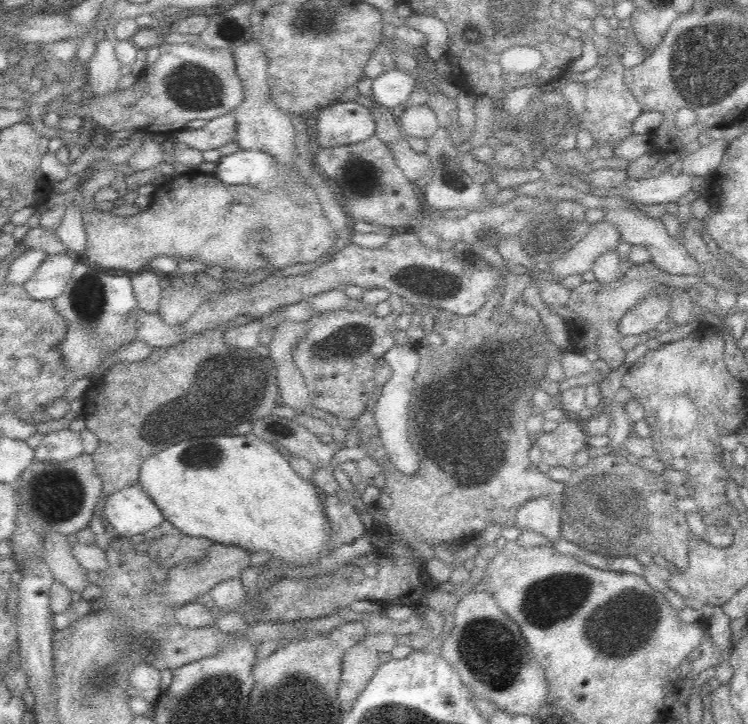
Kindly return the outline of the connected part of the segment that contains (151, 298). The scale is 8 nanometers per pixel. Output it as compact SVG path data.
M145 269L132 274L132 291L136 297L138 310L144 312L156 312L160 294L163 289L160 281L164 276L152 269Z

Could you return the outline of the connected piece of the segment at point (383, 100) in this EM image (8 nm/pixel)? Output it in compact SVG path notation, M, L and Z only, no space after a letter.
M393 68L372 80L371 97L374 102L391 109L405 107L414 86L417 86L417 78L412 73Z

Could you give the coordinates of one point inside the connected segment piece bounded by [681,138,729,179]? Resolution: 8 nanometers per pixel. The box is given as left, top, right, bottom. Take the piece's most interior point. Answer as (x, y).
(703, 162)

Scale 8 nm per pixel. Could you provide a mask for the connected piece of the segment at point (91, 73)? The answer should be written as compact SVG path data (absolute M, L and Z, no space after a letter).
M107 37L97 42L91 58L85 63L84 77L95 96L104 96L118 90L122 64L115 53L115 42L116 39Z

